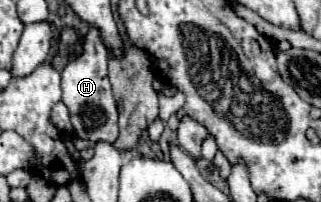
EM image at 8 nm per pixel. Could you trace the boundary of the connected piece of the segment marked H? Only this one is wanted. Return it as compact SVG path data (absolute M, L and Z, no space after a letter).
M91 28L83 42L83 52L77 58L71 58L69 64L61 72L61 90L63 90L63 104L69 108L71 124L79 138L87 140L101 140L101 138L117 138L117 104L111 92L111 82L107 76L107 62L109 52L103 46L99 32Z

